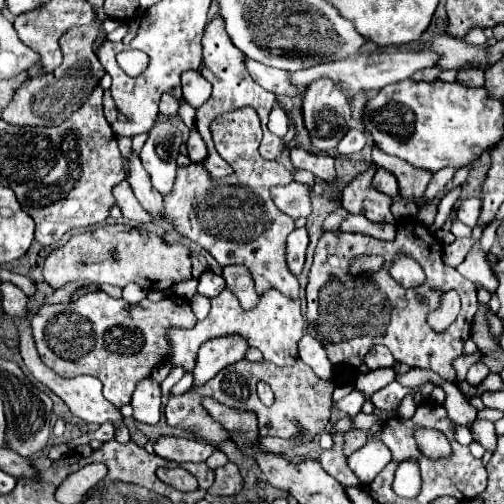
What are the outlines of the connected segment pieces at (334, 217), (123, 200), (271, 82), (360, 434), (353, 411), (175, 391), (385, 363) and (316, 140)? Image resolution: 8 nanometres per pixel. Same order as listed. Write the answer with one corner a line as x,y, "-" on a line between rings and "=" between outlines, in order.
337,207
327,219
325,219
325,223
323,223
323,229
325,231
331,231
331,229
339,229
339,223
347,217
349,213
343,209
343,207
=
121,181
119,185
115,185
113,187
113,195
115,195
115,201
117,201
123,217
139,221
139,223
149,223
151,221
147,211
143,211
139,207
139,203
137,203
137,199
135,199
135,195
133,195
133,191
131,191
127,181
=
245,57
243,61
245,61
247,71
251,73
251,77
253,77
261,87
265,87
267,91
271,91
271,93
275,93
275,95
279,95
279,93
297,95
297,93
299,93
297,87
291,87
291,83
287,83
287,71
261,65
259,61
255,61
255,59
251,59
251,57
=
353,429
353,431
347,431
345,435
347,435
347,443
345,443
347,455
353,453
353,451
357,451
367,441
367,431
363,431
363,429
=
351,391
347,397
333,403
333,409
347,413
349,417
355,417
361,413
361,407
365,403
365,397
361,391
=
187,372
182,379
176,383
171,389
170,396
182,395
193,386
192,373
=
375,345
371,347
371,351
365,355
365,365
369,369
381,369
381,367
391,367
395,363
393,355
389,353
387,347
383,345
=
319,79
319,83
311,83
311,87
303,93
303,121
305,129
309,131
311,145
315,153
327,153
337,147
337,143
345,137
345,133
353,127
351,109
347,97
331,83
329,79

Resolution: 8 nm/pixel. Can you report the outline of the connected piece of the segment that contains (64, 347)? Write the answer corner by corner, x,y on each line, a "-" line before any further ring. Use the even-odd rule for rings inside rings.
93,291
83,297
79,297
73,303
59,303
59,305
43,305
33,321
33,337
37,351
41,355
41,361
51,367
59,377
71,379
77,375
93,375
101,379
103,389
107,391
107,401
111,401
115,407
123,407
131,403
131,395
139,381
149,379
153,367
165,359
167,355
167,341
163,339
163,331
167,327
193,327
197,323
195,313
191,311
191,305
187,299
171,295
161,299
159,303
141,301
137,305
129,305
125,299
113,299
103,291

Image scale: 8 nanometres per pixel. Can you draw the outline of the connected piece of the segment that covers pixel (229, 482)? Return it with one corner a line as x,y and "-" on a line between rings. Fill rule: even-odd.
227,463
225,467
215,471
215,483
209,487
211,495
217,497
235,497
243,489
243,477
235,463

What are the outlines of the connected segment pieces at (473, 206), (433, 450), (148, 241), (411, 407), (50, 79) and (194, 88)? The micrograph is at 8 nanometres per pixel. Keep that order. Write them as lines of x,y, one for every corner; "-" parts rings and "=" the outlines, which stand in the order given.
471,197
471,199
465,199
459,207
459,221
465,223
467,227
475,227
477,225
477,217
479,217
479,207
481,207
481,199
477,197
=
417,428
414,432
416,443
419,449
425,451
429,457
449,457
451,455
451,445
445,439
443,433
436,429
=
113,223
73,235
65,245
57,247
43,265
43,277
53,289
61,289
69,281
109,283
115,287
125,287
129,281
135,281
145,291
165,291
191,277
191,261
189,249
181,243
167,243
151,231
=
407,395
407,397
401,401
401,405
399,405
399,409
397,409
397,415
403,417
403,419
409,419
409,417
413,417
415,409
417,409
417,405
415,405
413,397
=
95,17
91,25
83,27
73,27
67,31
61,39
61,53
63,53
63,63
49,75
45,77
35,77
27,79
13,95
11,103
3,111
3,121
11,125
59,125
65,119
71,117
91,95
91,91
99,85
101,77
105,75
103,65
99,63
97,55
93,53
93,43
97,39
97,33
101,29
101,19
=
185,71
181,75
181,85
183,85
183,101
187,101
195,109
201,107
211,95
211,83
199,71

